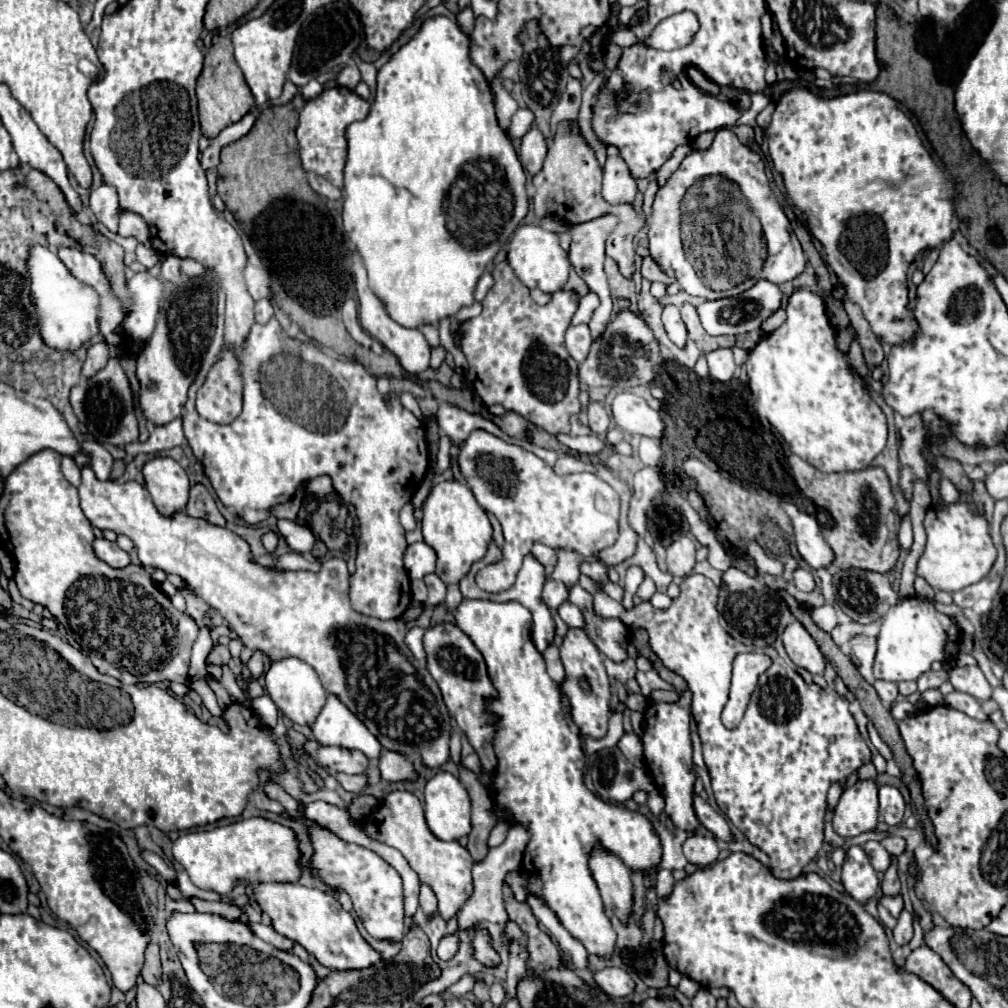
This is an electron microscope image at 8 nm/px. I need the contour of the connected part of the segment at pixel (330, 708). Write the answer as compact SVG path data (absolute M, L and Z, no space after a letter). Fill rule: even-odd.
M328 696L326 706L312 726L312 734L324 746L340 746L348 750L360 750L366 758L380 756L380 742L368 732L368 728L352 716L336 696Z

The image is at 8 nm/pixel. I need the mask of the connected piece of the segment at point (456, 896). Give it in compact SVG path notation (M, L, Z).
M394 790L390 792L380 806L362 822L362 832L366 832L376 842L382 842L386 846L392 846L402 852L402 856L408 860L410 868L418 874L420 882L430 886L432 892L438 898L438 914L444 920L450 920L460 912L460 908L466 904L466 900L472 896L472 856L470 852L460 846L460 842L444 842L436 838L426 820L424 820L424 808L420 800L406 792L406 790Z

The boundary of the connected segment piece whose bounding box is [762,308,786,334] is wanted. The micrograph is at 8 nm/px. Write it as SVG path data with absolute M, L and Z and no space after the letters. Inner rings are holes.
M780 308L780 310L776 310L776 312L762 324L762 330L764 330L766 334L770 334L770 332L774 332L776 328L780 328L780 326L784 324L784 320L786 320L786 312L784 312L784 308Z

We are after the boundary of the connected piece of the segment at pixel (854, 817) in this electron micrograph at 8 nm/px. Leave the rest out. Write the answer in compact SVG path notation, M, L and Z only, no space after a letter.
M874 780L848 786L834 810L834 830L842 838L870 832L878 824L878 784Z

